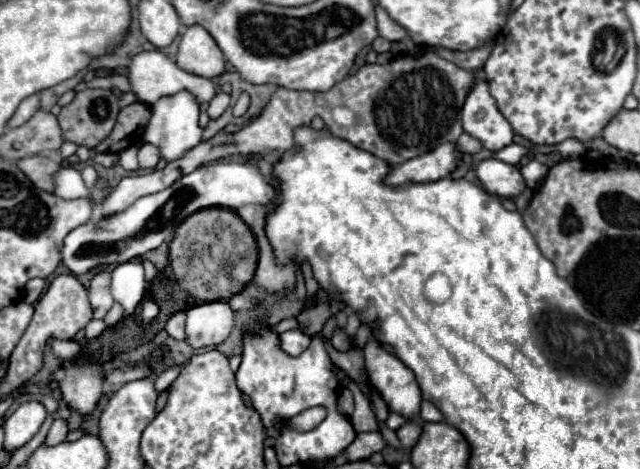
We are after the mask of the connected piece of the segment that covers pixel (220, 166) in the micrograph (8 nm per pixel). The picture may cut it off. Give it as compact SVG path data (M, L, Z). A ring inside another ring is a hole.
M210 163L198 167L190 175L184 175L168 189L146 195L134 201L126 211L92 219L74 231L70 231L64 239L62 247L62 263L74 273L82 275L100 265L118 265L132 261L134 257L144 255L160 247L164 241L170 241L174 229L192 213L206 207L228 207L238 209L240 205L256 205L270 203L276 197L276 191L270 183L266 183L260 171L250 163Z

